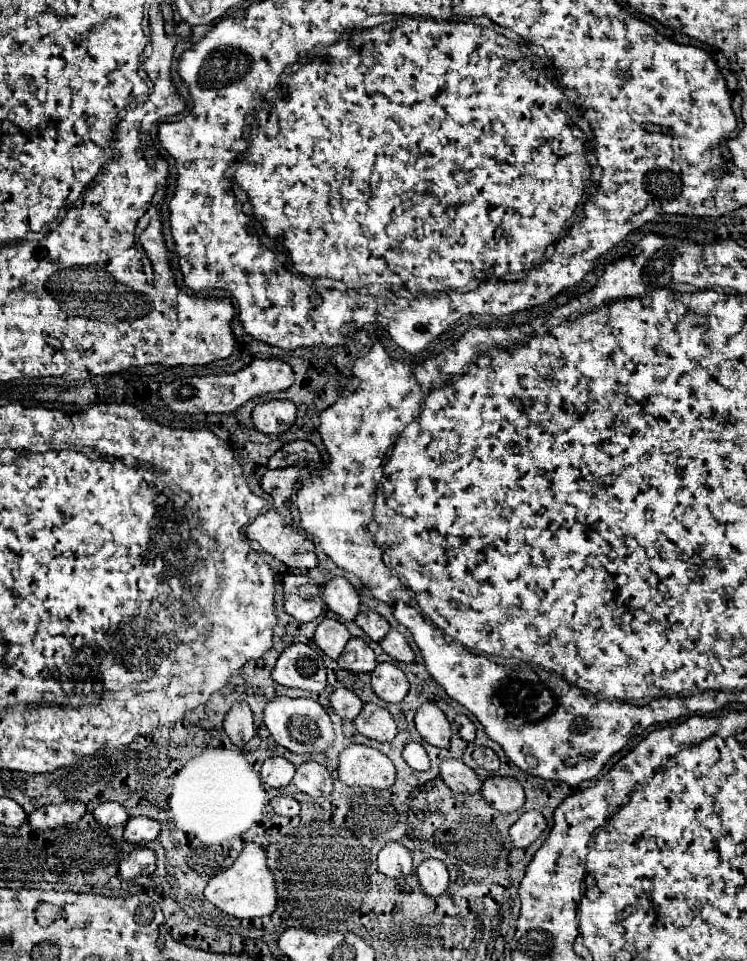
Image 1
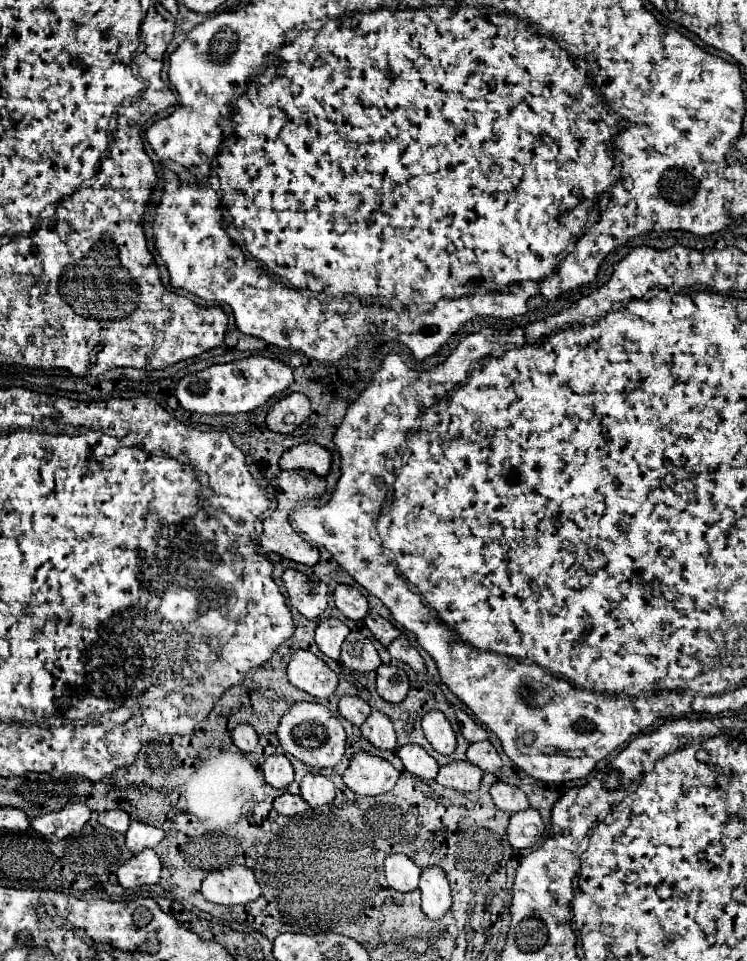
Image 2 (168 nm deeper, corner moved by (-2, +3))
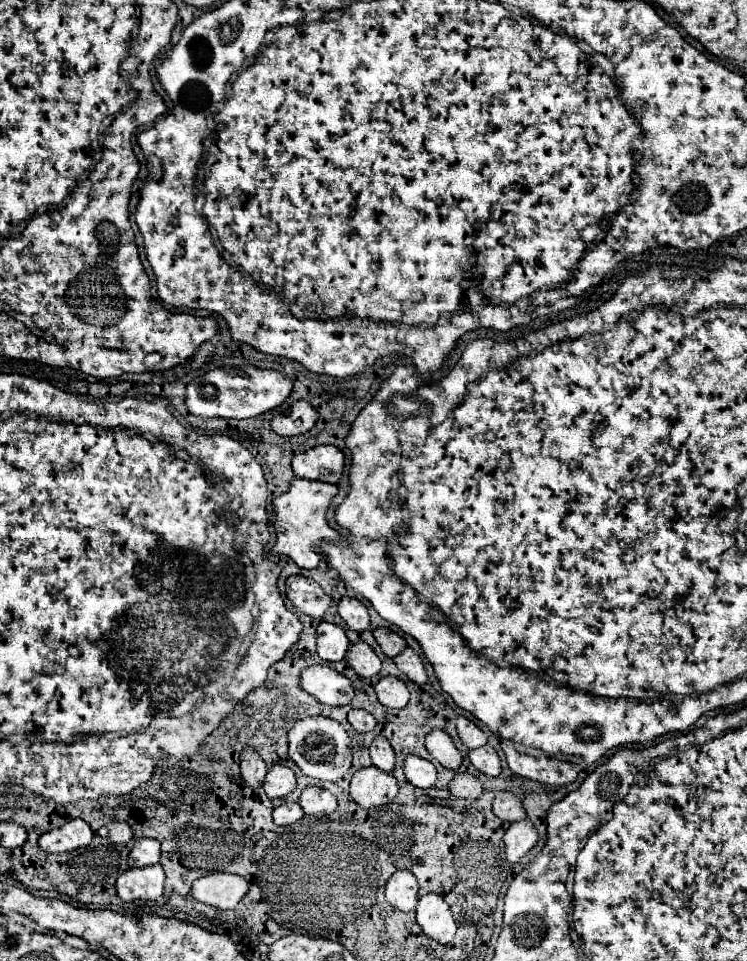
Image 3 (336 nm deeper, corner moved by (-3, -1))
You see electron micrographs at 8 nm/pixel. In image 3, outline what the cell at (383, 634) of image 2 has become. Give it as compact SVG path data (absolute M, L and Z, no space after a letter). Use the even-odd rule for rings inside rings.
M377 627L377 629L373 631L373 637L377 639L377 643L381 645L381 649L383 649L383 653L385 653L387 657L395 657L395 655L399 655L399 653L405 649L403 637L399 637L397 633L389 631L387 627Z

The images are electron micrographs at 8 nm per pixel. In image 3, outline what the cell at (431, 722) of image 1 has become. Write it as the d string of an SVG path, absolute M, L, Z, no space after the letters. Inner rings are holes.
M433 729L427 735L427 751L447 769L459 769L461 765L459 749L443 729Z

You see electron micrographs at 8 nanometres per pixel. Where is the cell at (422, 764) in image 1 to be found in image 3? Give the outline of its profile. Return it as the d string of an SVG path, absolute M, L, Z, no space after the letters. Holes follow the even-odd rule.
M407 755L405 757L405 777L409 783L413 783L419 789L429 789L435 785L437 779L437 769L431 761L417 757L417 755Z

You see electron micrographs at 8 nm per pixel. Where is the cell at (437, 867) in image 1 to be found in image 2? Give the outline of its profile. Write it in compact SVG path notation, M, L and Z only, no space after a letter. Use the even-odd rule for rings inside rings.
M424 869L420 877L422 891L422 911L428 919L442 919L450 909L450 885L442 869Z

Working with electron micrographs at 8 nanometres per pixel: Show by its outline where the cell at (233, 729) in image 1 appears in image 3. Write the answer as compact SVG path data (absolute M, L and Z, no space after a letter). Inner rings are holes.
M245 747L241 751L241 763L239 765L241 765L241 777L243 777L245 785L257 787L263 783L263 777L267 773L267 765L253 747Z

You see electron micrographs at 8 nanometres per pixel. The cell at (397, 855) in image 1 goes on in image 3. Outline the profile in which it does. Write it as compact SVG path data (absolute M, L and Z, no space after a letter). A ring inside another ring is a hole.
M407 869L395 871L385 885L387 901L399 911L411 911L417 907L419 901L417 891L419 891L417 879L413 877L413 873L407 873Z

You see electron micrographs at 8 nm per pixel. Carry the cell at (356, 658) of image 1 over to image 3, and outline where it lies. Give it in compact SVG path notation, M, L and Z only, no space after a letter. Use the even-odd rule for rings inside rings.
M357 641L347 651L347 663L355 669L359 677L373 677L381 671L381 659L365 641Z

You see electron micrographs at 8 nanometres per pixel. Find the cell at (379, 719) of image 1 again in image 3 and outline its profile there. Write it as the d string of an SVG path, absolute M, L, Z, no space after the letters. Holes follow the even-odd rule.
M375 735L369 751L371 751L371 761L373 761L375 767L379 767L381 771L393 771L395 751L383 735Z

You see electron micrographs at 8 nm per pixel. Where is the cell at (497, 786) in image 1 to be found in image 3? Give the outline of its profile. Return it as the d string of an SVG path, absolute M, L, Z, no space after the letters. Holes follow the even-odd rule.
M501 791L501 793L495 795L495 799L493 799L493 813L499 819L509 821L509 823L515 823L515 821L521 821L521 819L527 817L521 801L509 791Z

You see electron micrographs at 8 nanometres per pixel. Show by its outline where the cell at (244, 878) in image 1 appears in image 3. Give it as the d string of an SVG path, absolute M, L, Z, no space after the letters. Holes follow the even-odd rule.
M213 873L207 877L201 877L193 883L191 895L207 905L213 905L217 909L235 909L237 903L247 895L249 881L241 875L229 875L229 873Z

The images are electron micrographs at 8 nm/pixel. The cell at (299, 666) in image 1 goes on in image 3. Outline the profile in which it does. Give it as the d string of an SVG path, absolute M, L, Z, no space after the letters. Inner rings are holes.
M311 665L301 673L301 689L325 705L349 705L353 685L329 665Z

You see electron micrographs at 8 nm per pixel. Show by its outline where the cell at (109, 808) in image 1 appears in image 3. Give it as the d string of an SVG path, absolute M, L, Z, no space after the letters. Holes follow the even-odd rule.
M111 821L111 823L103 825L97 833L101 837L111 839L113 843L129 843L133 839L133 831L125 821Z

